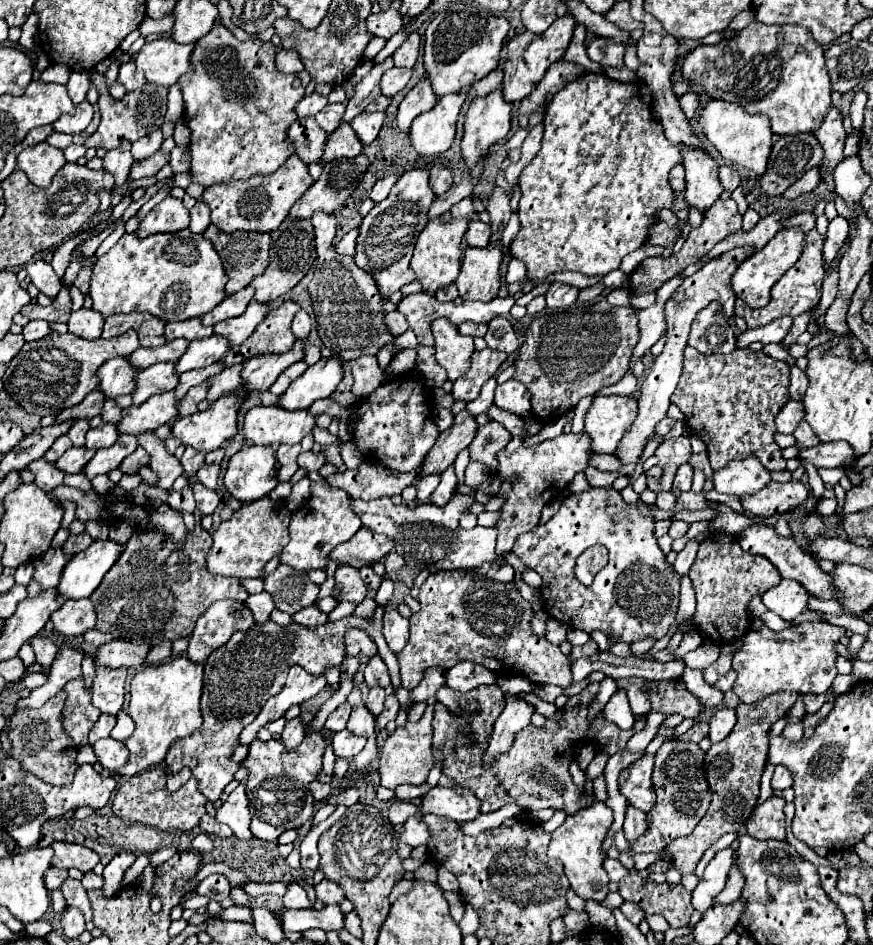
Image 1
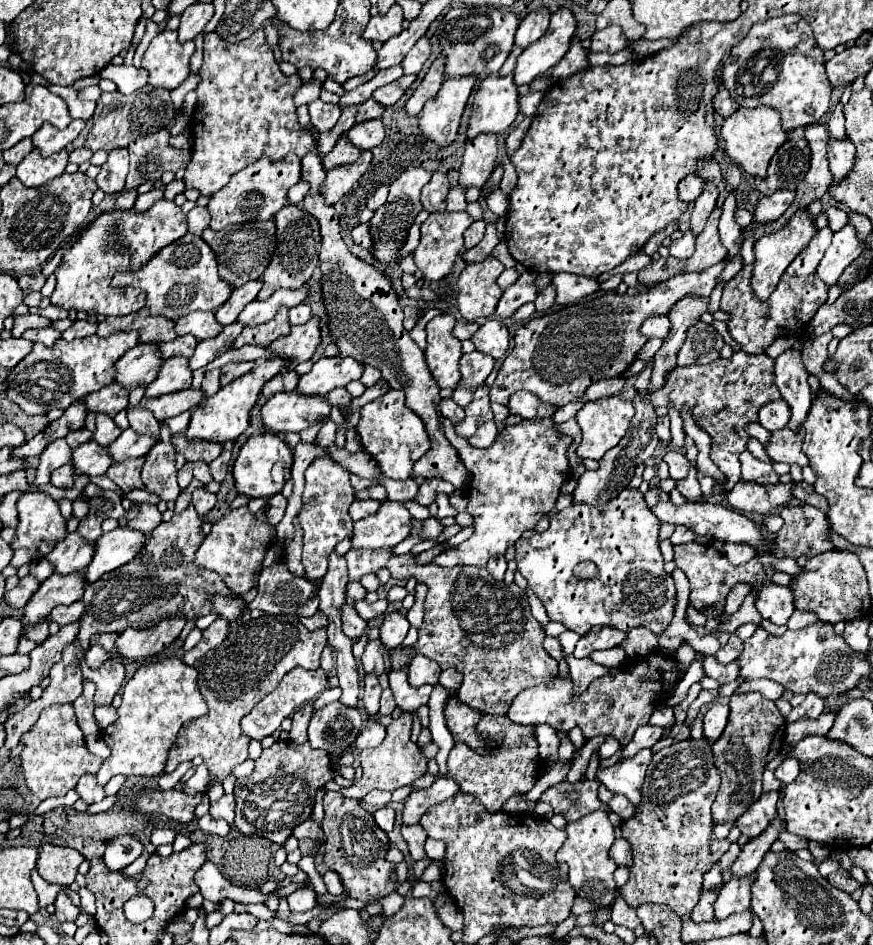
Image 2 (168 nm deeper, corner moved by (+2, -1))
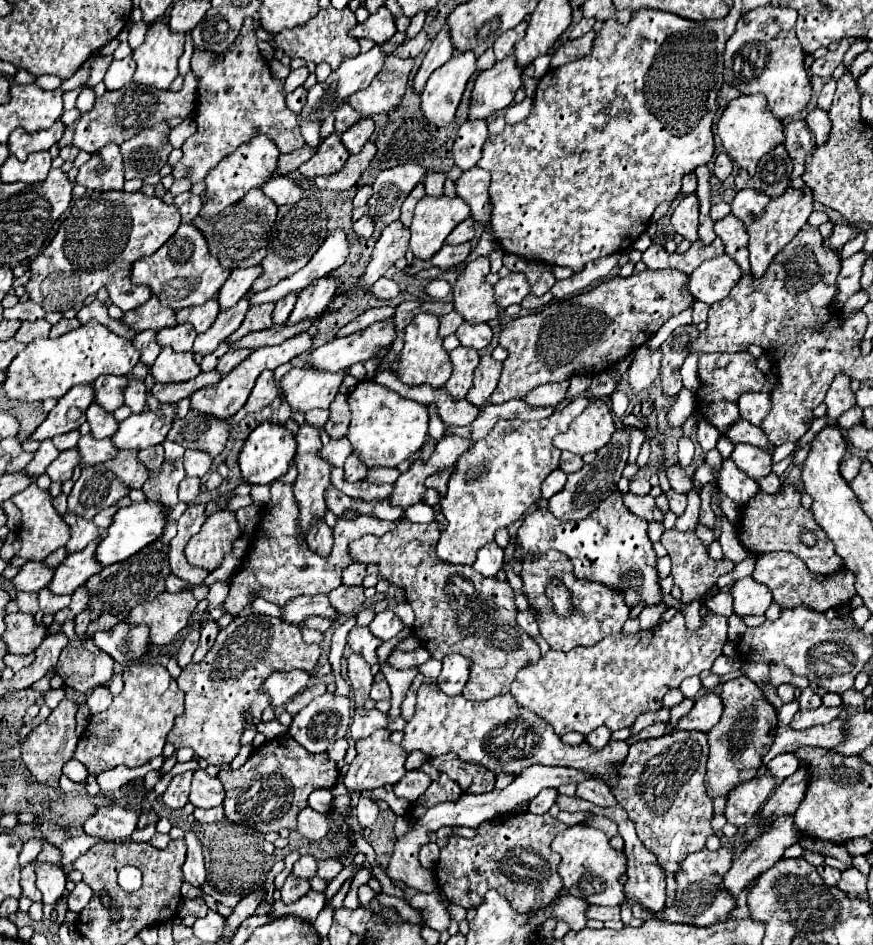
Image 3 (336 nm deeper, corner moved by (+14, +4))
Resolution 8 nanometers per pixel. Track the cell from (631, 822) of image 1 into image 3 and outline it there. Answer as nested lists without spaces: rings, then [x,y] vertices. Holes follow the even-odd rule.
[[[594,778],[584,780],[582,784],[578,784],[576,796],[584,798],[584,800],[596,804],[596,806],[614,806],[616,804],[610,788],[602,780],[594,780]]]

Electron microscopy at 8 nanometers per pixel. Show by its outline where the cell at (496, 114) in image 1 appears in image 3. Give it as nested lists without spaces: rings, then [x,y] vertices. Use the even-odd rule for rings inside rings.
[[[514,54],[496,62],[490,70],[480,72],[470,100],[470,120],[486,120],[498,110],[508,108],[520,86],[522,68],[518,68]]]

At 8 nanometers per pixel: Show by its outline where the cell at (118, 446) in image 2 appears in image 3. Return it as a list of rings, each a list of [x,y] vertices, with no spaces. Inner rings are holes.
[[[162,404],[160,412],[148,410],[148,412],[132,414],[120,422],[120,428],[112,440],[122,450],[132,450],[132,448],[142,450],[162,444],[174,418],[176,418],[174,404]]]

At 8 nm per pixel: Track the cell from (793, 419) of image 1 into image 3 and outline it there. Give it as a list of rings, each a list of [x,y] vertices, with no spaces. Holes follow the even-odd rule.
[[[744,392],[738,398],[738,408],[740,408],[740,418],[758,426],[766,414],[770,412],[770,394],[764,392]]]

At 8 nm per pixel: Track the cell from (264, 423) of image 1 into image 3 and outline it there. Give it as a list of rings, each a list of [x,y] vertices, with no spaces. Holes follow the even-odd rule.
[[[314,366],[292,368],[280,382],[282,396],[292,410],[308,412],[312,408],[328,408],[348,370],[326,372]]]

